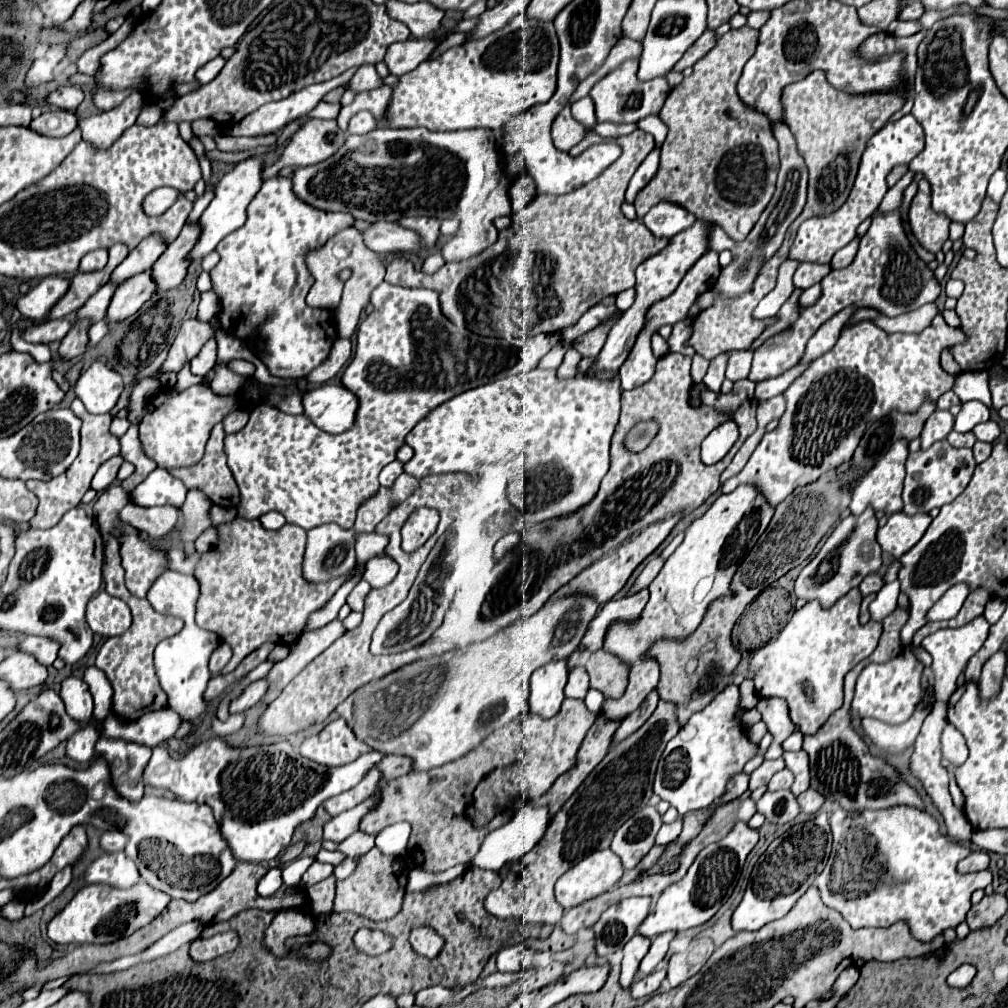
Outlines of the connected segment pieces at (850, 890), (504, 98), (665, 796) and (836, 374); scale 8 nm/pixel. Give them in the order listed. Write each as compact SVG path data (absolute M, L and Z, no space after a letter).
M913 806L863 810L857 814L837 810L829 816L829 824L833 832L833 850L825 870L817 876L815 886L821 890L823 902L839 910L853 928L885 928L897 920L907 920L913 938L929 942L943 930L963 922L971 908L971 894L979 888L987 888L993 880L989 870L959 874L957 862L963 858L963 851L971 849L941 834L937 820Z
M515 16L507 26L487 38L449 48L439 58L423 62L413 72L403 74L393 88L387 126L497 130L511 116L525 112L533 104L547 102L555 94L557 62L559 42L553 22L519 20L519 16Z
M729 684L709 706L695 712L681 732L669 740L657 768L655 792L661 800L667 800L673 808L677 808L681 816L689 810L709 806L723 796L729 780L759 752L759 744L755 744L743 728L743 712L739 686Z
M941 314L919 334L887 334L871 320L843 326L837 344L813 360L783 392L787 410L777 428L765 432L745 468L729 480L757 486L775 508L797 486L811 484L821 474L849 462L873 420L885 418L889 410L915 412L925 400L937 402L941 394L951 390L955 378L943 372L939 354L945 346L965 338L961 326L949 326Z

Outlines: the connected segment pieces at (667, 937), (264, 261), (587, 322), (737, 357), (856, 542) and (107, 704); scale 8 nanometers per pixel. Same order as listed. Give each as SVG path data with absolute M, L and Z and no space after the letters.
M669 932L669 934L659 934L657 938L653 938L653 942L651 942L651 948L649 948L649 952L645 954L645 958L641 960L641 966L639 966L639 970L637 970L637 978L643 978L643 976L647 976L649 972L653 972L653 968L663 960L663 956L667 954L667 948L669 948L669 942L673 940L673 932Z
M273 176L251 200L247 222L217 246L221 262L211 270L211 282L219 296L219 326L225 334L259 348L261 362L273 376L301 378L327 360L337 340L335 316L329 308L307 306L305 256L353 222L351 214L325 212L301 202L291 190L291 178Z
M595 304L591 306L579 320L577 320L577 326L569 326L569 330L559 330L555 334L557 340L567 340L567 342L573 342L573 338L585 334L587 330L595 328L597 324L601 324L607 316L611 316L617 308L615 306L603 306L603 304Z
M753 348L745 350L731 350L729 352L729 362L727 362L727 378L737 382L741 378L747 378L749 368L751 368L751 356Z
M867 508L861 516L849 516L835 526L817 556L797 576L795 594L797 598L819 600L821 606L829 608L851 588L857 588L865 576L869 576L871 572L879 572L879 568L881 546L877 542L877 518L873 508Z
M89 666L85 668L85 676L83 680L87 682L91 694L93 694L93 700L95 700L95 710L93 710L93 716L95 718L103 718L103 716L109 716L111 714L111 696L113 696L113 690L111 690L111 684L105 676L103 670L95 668L95 666Z

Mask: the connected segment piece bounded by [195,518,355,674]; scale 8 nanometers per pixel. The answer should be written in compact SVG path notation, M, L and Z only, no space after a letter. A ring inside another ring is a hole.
M235 518L219 526L217 546L201 558L195 570L195 578L201 584L195 620L201 628L217 632L223 642L233 648L233 658L221 674L231 672L247 654L267 640L277 645L295 642L307 628L309 616L321 610L329 602L329 596L355 574L352 569L329 582L307 582L302 572L305 538L305 530L295 524L267 530L257 520Z

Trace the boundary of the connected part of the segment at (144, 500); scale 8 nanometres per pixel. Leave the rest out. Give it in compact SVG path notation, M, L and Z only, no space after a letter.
M155 468L131 492L131 502L139 506L161 506L161 504L181 506L181 502L185 502L185 494L187 494L187 488L179 478L175 478L163 468Z

